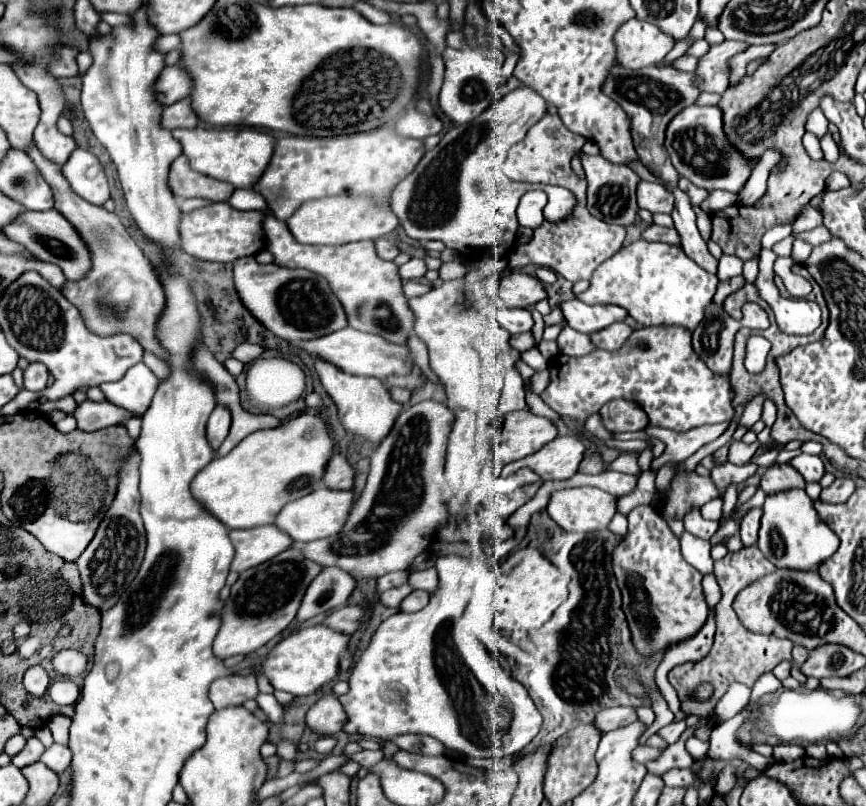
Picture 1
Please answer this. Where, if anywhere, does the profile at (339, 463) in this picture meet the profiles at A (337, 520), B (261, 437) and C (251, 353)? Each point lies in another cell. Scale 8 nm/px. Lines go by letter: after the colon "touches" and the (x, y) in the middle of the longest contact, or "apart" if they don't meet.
A: touches (336, 488)
B: touches (326, 467)
C: apart

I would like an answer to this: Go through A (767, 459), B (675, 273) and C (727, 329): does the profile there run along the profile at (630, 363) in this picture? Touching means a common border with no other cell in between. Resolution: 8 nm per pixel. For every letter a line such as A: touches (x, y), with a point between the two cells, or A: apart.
A: apart
B: touches (665, 325)
C: touches (703, 360)

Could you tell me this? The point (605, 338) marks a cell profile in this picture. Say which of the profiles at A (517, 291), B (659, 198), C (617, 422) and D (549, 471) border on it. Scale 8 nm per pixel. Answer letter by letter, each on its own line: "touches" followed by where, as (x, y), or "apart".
A: apart
B: apart
C: apart
D: apart

